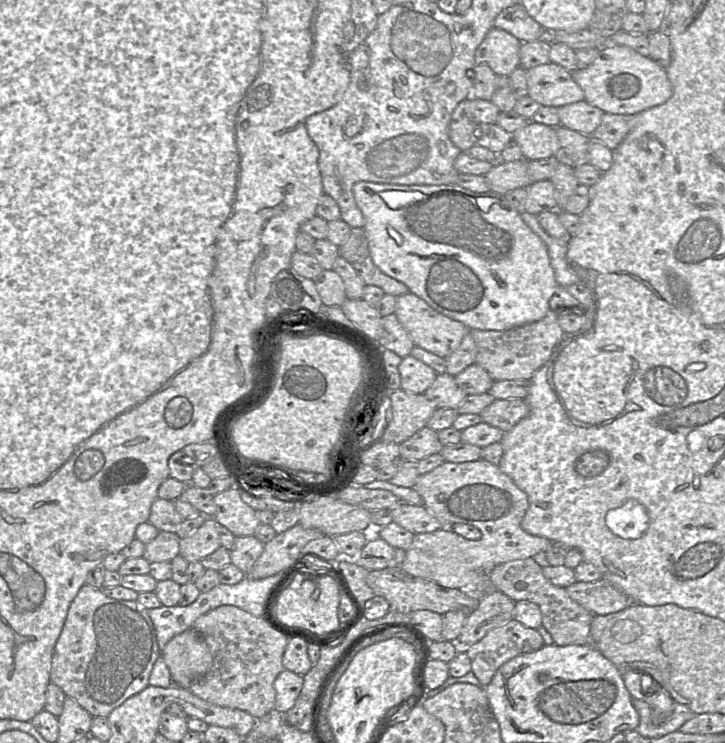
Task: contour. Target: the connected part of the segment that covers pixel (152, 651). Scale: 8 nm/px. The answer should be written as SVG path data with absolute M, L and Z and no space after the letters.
M83 585L73 599L56 642L50 669L50 681L74 699L92 717L108 715L131 696L149 685L154 663L160 656L156 631L148 609L136 600L107 597L102 589Z

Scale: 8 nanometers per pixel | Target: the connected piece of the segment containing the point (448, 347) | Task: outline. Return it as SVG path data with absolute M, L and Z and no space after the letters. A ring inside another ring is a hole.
M411 292L397 297L395 315L415 346L443 358L453 353L459 347L464 336L470 333L470 329L465 324L437 312L423 299Z

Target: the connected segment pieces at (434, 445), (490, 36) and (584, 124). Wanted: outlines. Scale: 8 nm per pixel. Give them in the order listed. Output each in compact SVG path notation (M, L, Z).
M425 426L412 437L399 444L399 460L420 461L432 454L440 454L442 448L438 432Z
M493 27L476 49L476 64L486 64L496 75L509 77L520 66L521 44L510 33Z
M585 100L558 107L560 125L587 136L600 125L603 114L601 109Z

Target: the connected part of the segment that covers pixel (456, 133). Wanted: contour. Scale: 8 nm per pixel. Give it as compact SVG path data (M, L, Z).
M471 100L461 101L454 109L449 124L449 138L461 152L466 152L476 144L479 124L472 113Z

